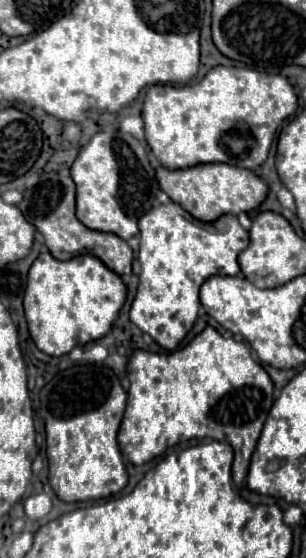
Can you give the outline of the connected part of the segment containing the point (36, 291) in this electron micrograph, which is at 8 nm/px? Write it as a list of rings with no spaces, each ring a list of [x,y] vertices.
[[[42,247],[28,273],[24,311],[30,337],[46,355],[66,355],[74,347],[102,339],[116,321],[126,301],[126,285],[102,261],[90,255],[78,255],[70,261],[58,261]]]

